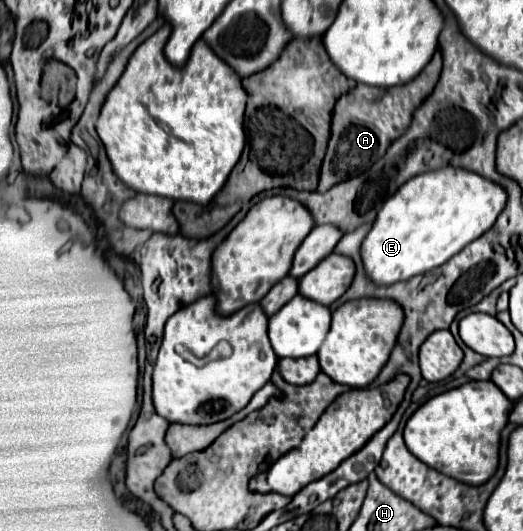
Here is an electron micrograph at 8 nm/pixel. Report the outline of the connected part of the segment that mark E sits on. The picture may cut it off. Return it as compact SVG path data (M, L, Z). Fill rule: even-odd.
M444 167L412 177L386 201L362 241L360 255L366 277L380 285L394 285L440 267L468 243L486 233L506 205L506 191L466 169Z

